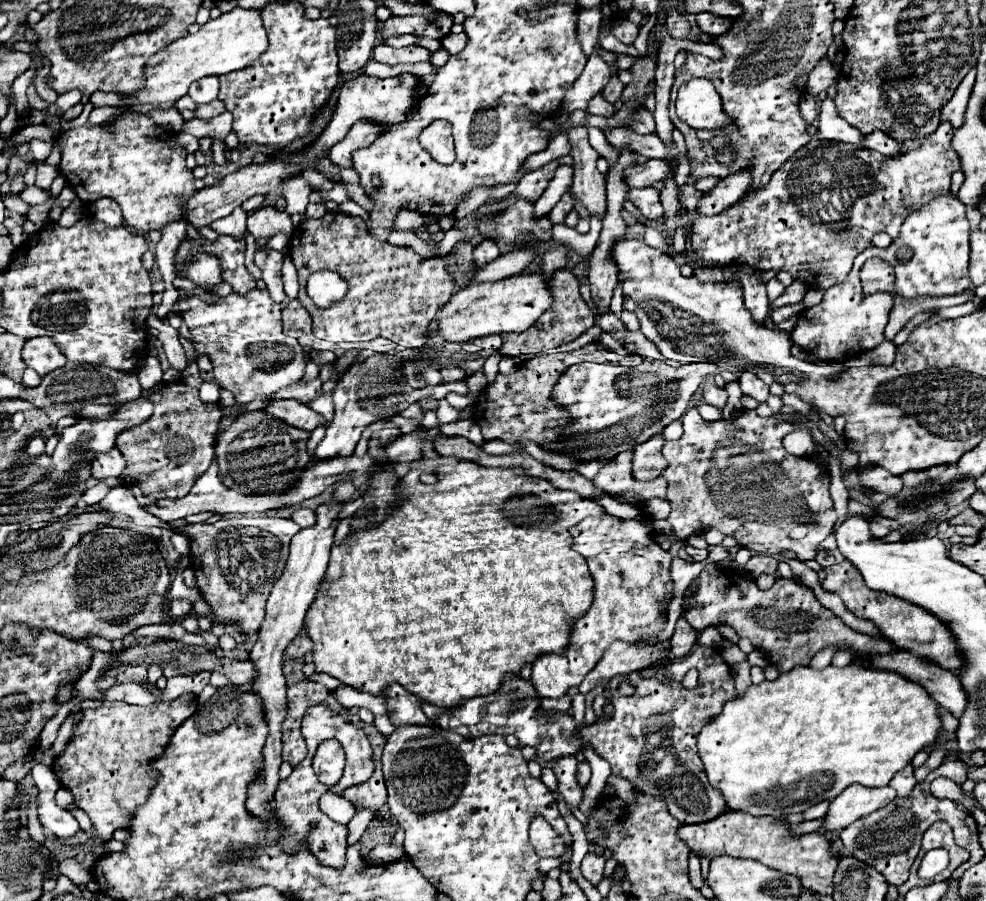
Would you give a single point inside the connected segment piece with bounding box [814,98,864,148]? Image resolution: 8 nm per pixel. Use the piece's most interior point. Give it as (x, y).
(830, 126)

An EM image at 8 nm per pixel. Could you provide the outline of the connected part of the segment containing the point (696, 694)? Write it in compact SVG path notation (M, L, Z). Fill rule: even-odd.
M696 646L692 650L692 654L676 660L666 670L660 670L654 678L630 682L630 684L634 686L634 694L632 696L614 696L612 698L614 714L610 718L596 718L596 722L592 726L582 724L584 740L588 740L592 744L592 748L596 750L598 756L602 756L610 762L612 774L628 780L638 794L662 798L666 802L668 812L680 824L700 824L700 822L708 822L708 820L714 820L720 814L724 814L728 804L726 804L724 796L714 786L710 786L702 760L696 750L696 736L700 734L700 730L722 712L726 702L736 698L734 676L732 676L730 666L724 662L722 654L708 646ZM690 668L696 668L700 674L698 686L694 690L686 690L680 682L682 676L686 674L686 670L690 670Z

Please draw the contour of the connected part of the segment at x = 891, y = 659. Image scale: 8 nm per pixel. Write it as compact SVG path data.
M910 652L872 658L870 666L880 670L896 670L898 674L904 674L904 678L922 684L934 696L934 700L938 700L938 704L950 710L956 718L960 718L966 710L968 704L966 690L960 678L946 668L940 668L924 658L916 658Z

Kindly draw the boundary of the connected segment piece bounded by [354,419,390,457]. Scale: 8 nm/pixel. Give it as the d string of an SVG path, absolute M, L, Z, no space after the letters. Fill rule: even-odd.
M390 419L378 420L374 422L373 424L371 424L370 426L368 426L362 433L360 441L358 442L355 448L354 455L358 457L362 457L363 455L365 455L368 449L368 442L371 438L373 430L380 429L381 427L383 427L383 425L386 425L389 421Z

